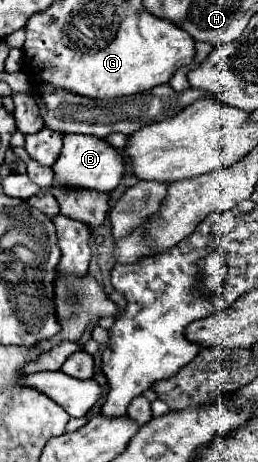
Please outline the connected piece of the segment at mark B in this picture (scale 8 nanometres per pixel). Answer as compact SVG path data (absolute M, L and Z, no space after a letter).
M65 135L63 137L63 149L53 165L55 183L59 185L71 185L71 187L85 187L85 189L97 189L111 193L125 173L125 155L109 145L105 139L95 135Z

